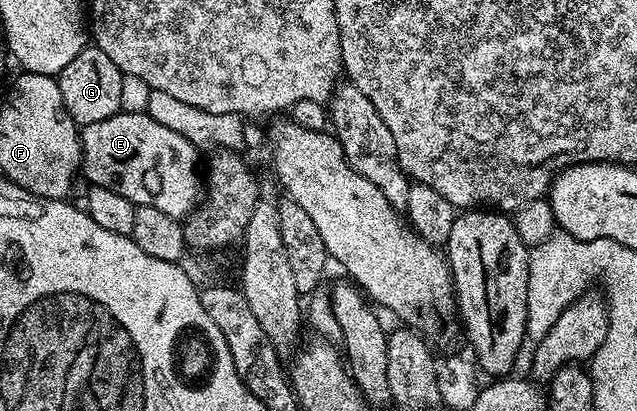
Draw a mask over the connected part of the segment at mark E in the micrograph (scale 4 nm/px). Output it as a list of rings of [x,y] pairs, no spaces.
[[[120,111],[113,117],[105,117],[105,121],[97,121],[93,125],[83,127],[79,133],[79,144],[83,150],[81,164],[82,174],[87,174],[87,183],[93,187],[113,189],[113,193],[121,193],[121,197],[129,197],[136,207],[156,207],[161,213],[169,213],[169,217],[180,221],[195,210],[201,199],[201,159],[195,144],[181,133],[159,125],[153,117],[146,113],[129,113]]]

